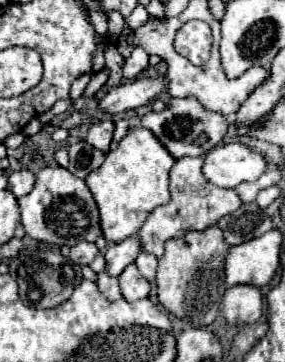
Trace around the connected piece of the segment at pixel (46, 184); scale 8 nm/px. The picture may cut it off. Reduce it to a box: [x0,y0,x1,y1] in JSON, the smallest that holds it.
[18,167,102,247]

